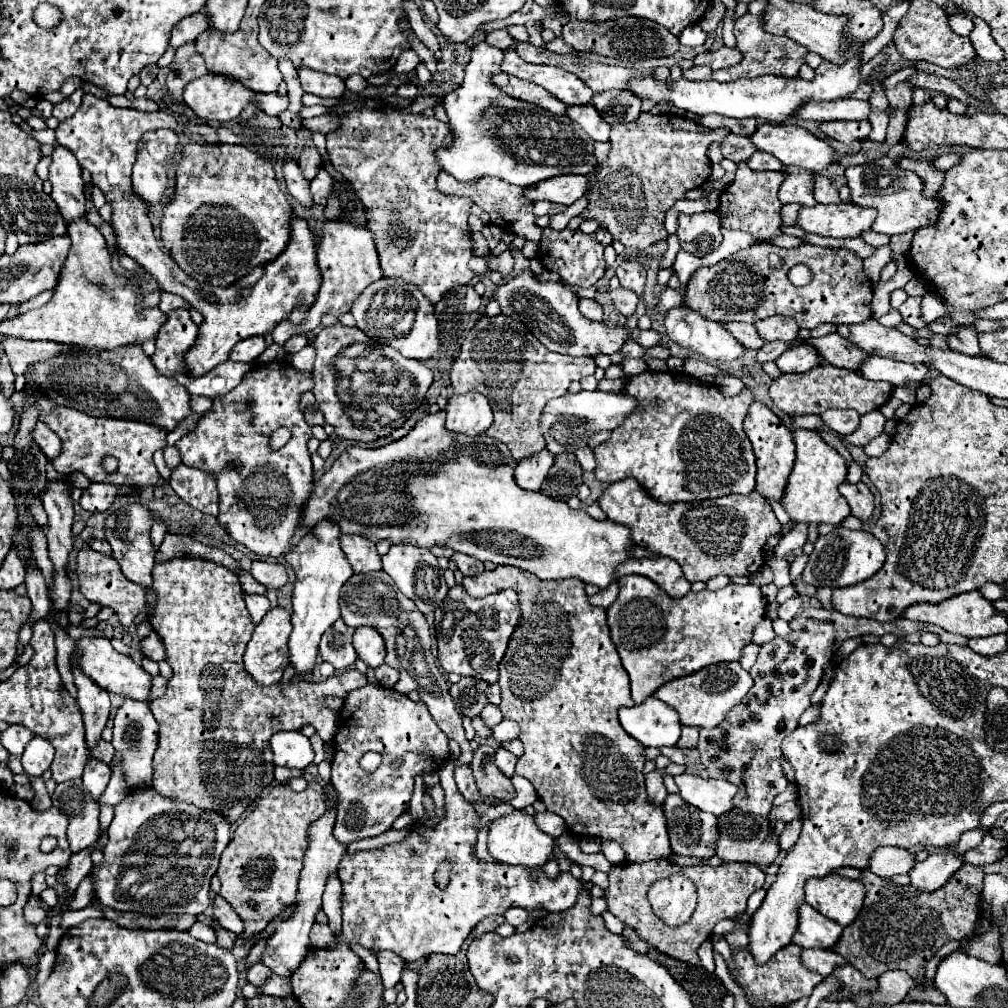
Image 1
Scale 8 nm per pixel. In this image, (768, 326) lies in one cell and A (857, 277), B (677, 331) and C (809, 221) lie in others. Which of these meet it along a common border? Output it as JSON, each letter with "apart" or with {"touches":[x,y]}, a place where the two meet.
{"A":{"touches":[780,315]},"B":"apart","C":"apart"}

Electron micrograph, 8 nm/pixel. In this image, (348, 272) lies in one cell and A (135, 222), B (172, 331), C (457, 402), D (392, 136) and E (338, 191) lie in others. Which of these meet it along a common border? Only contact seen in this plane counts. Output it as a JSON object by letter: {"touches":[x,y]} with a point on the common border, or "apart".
{"A":{"touches":[319,270]},"B":"apart","C":"apart","D":{"touches":[376,250]},"E":{"touches":[347,221]}}

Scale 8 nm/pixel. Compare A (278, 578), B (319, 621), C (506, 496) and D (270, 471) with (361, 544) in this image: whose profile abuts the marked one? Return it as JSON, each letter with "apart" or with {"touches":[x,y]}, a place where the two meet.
{"A":"apart","B":{"touches":[345,555]},"C":{"touches":[360,535]},"D":"apart"}

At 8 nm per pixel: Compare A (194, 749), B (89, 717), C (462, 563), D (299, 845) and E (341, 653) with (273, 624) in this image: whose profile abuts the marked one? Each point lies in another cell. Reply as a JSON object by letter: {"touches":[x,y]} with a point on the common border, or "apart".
{"A":{"touches":[246,670]},"B":"apart","C":"apart","D":"apart","E":"apart"}

